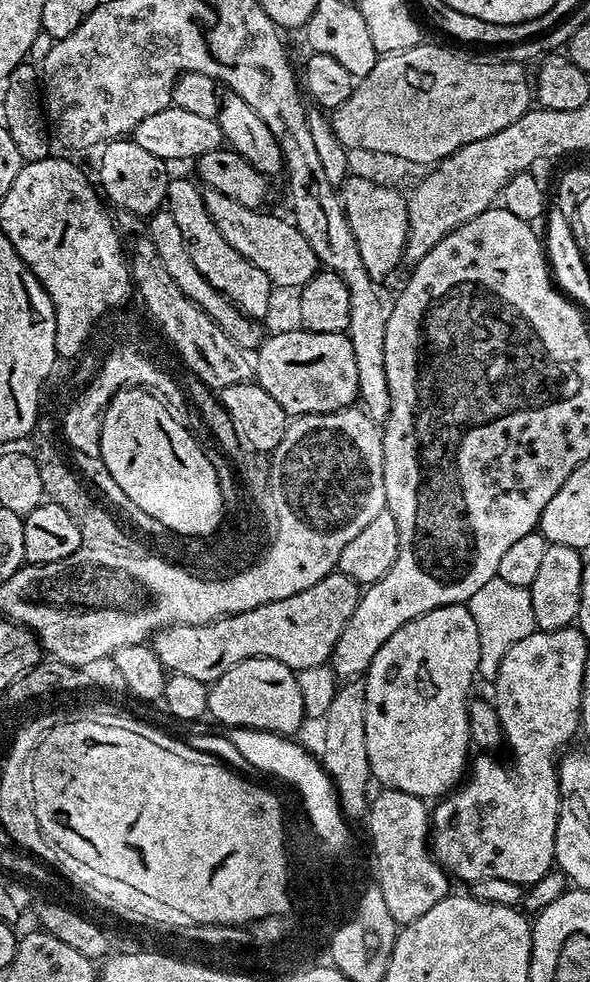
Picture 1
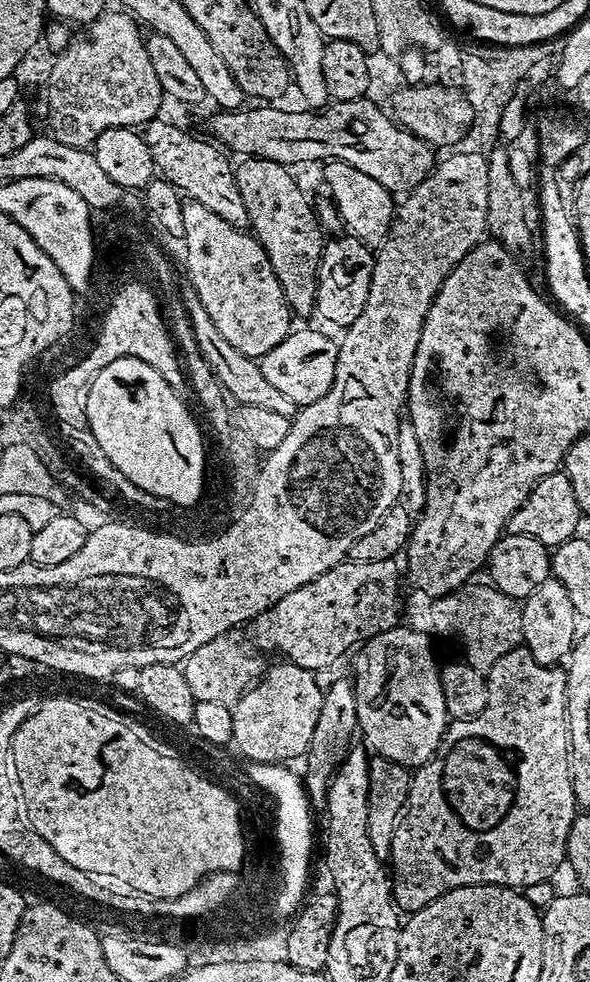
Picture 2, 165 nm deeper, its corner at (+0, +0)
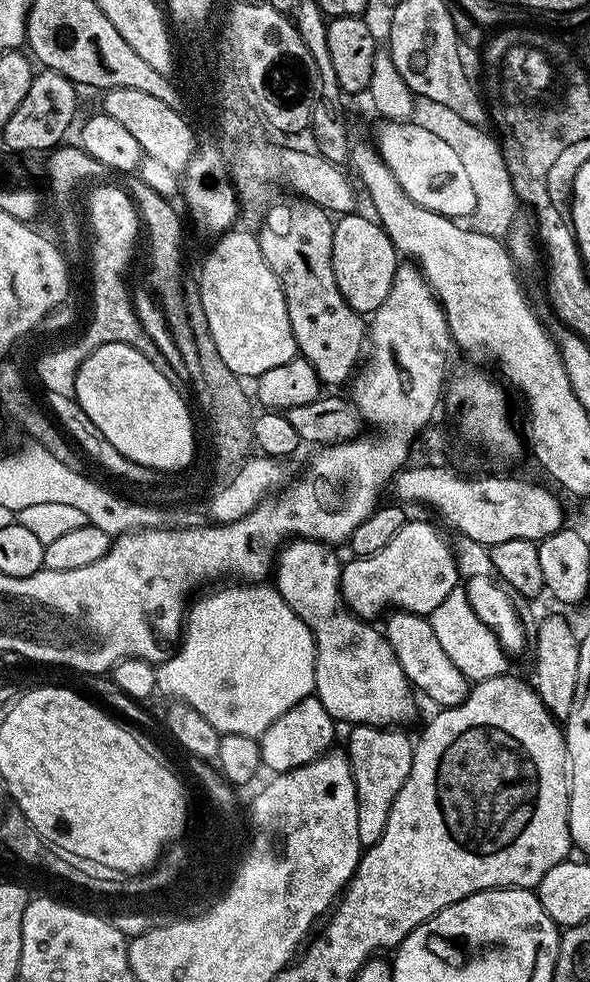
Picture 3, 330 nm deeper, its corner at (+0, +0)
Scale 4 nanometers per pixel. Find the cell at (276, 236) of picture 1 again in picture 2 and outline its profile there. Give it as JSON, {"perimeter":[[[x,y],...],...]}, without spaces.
{"perimeter":[[[164,119],[150,121],[142,132],[146,146],[150,146],[156,172],[170,181],[187,199],[202,202],[206,210],[214,210],[218,218],[226,218],[230,226],[247,229],[249,223],[246,202],[242,202],[242,194],[238,194],[234,164],[227,160],[229,157],[225,149],[203,135],[195,136],[194,133]]]}

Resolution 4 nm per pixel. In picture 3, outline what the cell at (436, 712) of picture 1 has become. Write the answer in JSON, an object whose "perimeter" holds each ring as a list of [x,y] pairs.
{"perimeter":[[[293,538],[281,547],[278,555],[274,560],[274,586],[282,594],[284,601],[290,606],[290,610],[294,610],[294,614],[298,614],[298,618],[302,618],[302,622],[314,633],[314,681],[316,684],[315,695],[322,702],[322,706],[326,706],[326,710],[331,714],[333,720],[343,722],[345,720],[348,726],[358,724],[374,724],[377,726],[404,726],[404,723],[411,718],[416,712],[416,700],[414,689],[409,684],[406,674],[402,670],[402,666],[398,662],[398,658],[394,658],[394,650],[390,650],[390,642],[384,637],[383,631],[375,623],[360,619],[353,612],[349,612],[347,604],[340,597],[340,570],[342,560],[336,557],[337,549],[335,547],[323,544],[321,540],[306,540],[303,538]]]}

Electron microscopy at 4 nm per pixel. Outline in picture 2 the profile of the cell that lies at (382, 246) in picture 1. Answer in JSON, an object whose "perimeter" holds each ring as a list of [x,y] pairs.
{"perimeter":[[[329,160],[323,168],[324,184],[332,195],[331,203],[339,214],[341,225],[346,229],[347,235],[358,238],[363,244],[369,246],[383,244],[388,237],[392,217],[397,210],[393,192],[386,186],[382,186],[382,182],[370,178],[370,174],[362,174],[362,170],[341,160]]]}

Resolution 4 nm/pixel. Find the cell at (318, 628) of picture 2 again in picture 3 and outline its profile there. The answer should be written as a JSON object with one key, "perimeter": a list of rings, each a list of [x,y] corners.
{"perimeter":[[[409,519],[402,526],[402,530],[398,530],[398,534],[394,534],[394,538],[390,538],[390,542],[382,546],[382,550],[378,550],[378,554],[358,556],[349,561],[349,564],[347,561],[340,570],[340,597],[347,604],[349,612],[369,622],[375,621],[377,619],[375,616],[383,617],[389,610],[431,617],[432,612],[438,610],[442,602],[446,602],[448,595],[462,580],[456,565],[453,541],[449,537],[444,537],[434,525],[427,524],[424,520]]]}

